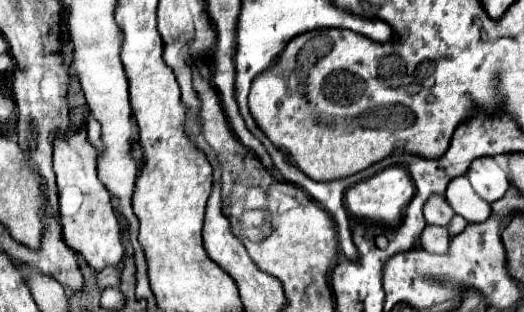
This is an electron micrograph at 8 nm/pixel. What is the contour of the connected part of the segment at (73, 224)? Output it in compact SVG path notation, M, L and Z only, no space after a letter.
M85 127L69 131L65 141L53 143L53 171L57 175L61 227L67 245L83 255L95 271L101 271L107 265L119 265L125 257L121 227L111 205L111 195L97 177L97 151L89 143Z

